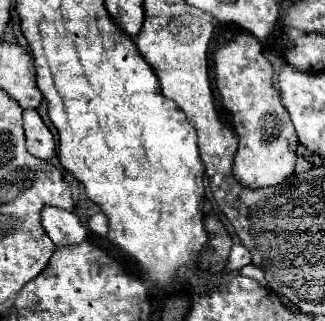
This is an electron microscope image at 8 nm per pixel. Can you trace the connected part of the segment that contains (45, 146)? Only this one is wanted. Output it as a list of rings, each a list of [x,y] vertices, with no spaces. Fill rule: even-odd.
[[[24,110],[24,130],[26,130],[26,142],[28,152],[42,160],[52,160],[54,156],[54,136],[42,122],[36,110]]]

